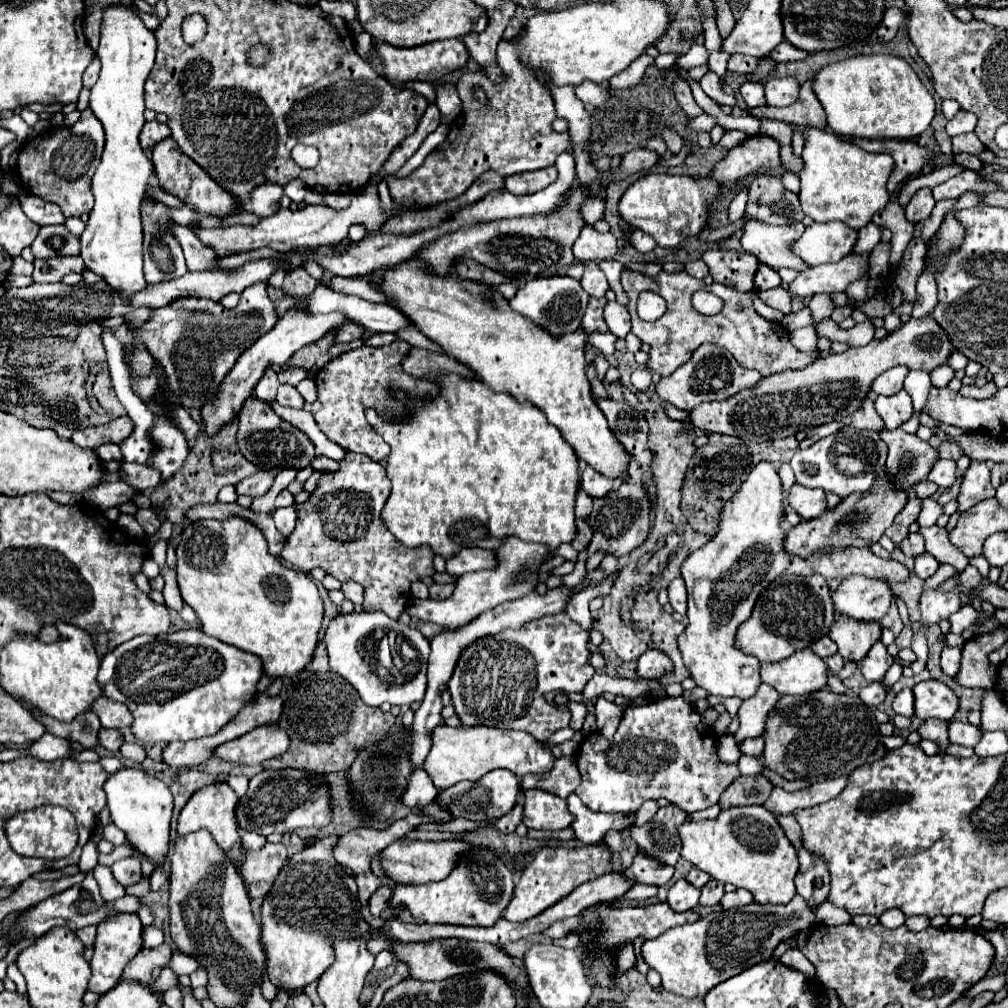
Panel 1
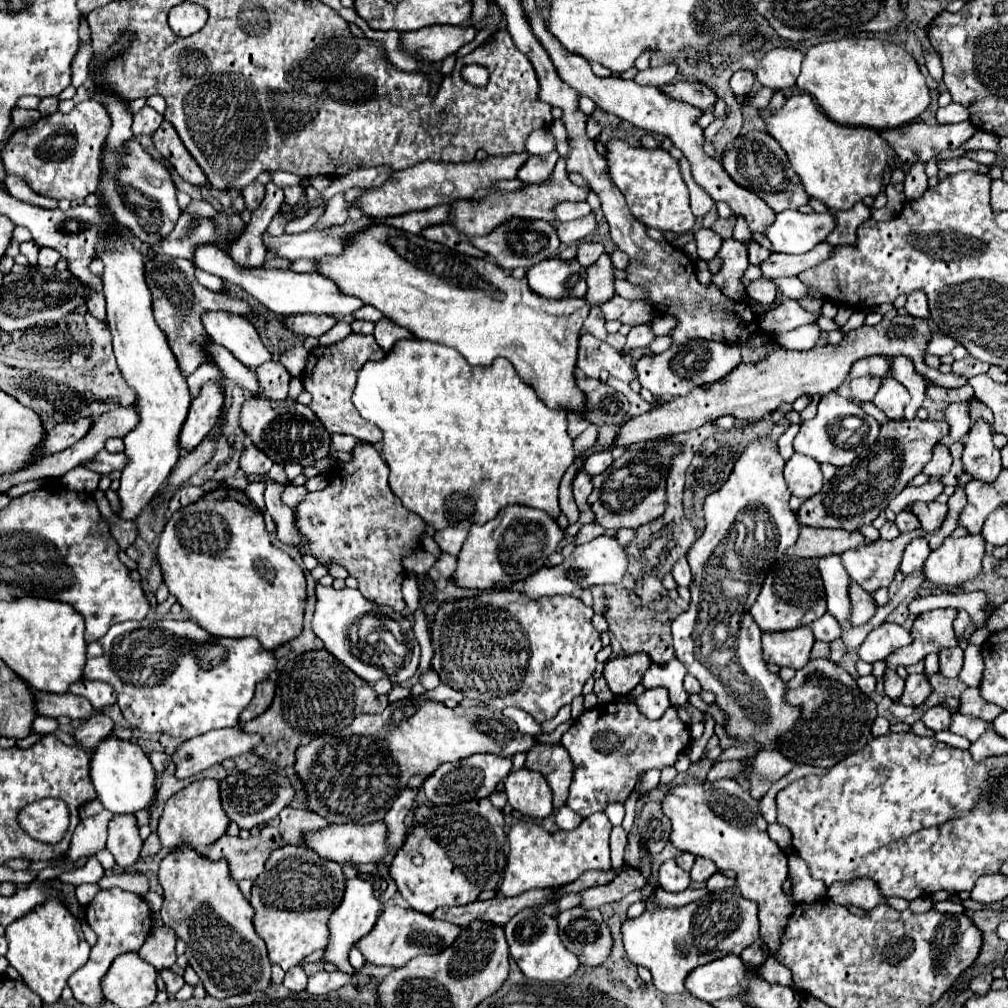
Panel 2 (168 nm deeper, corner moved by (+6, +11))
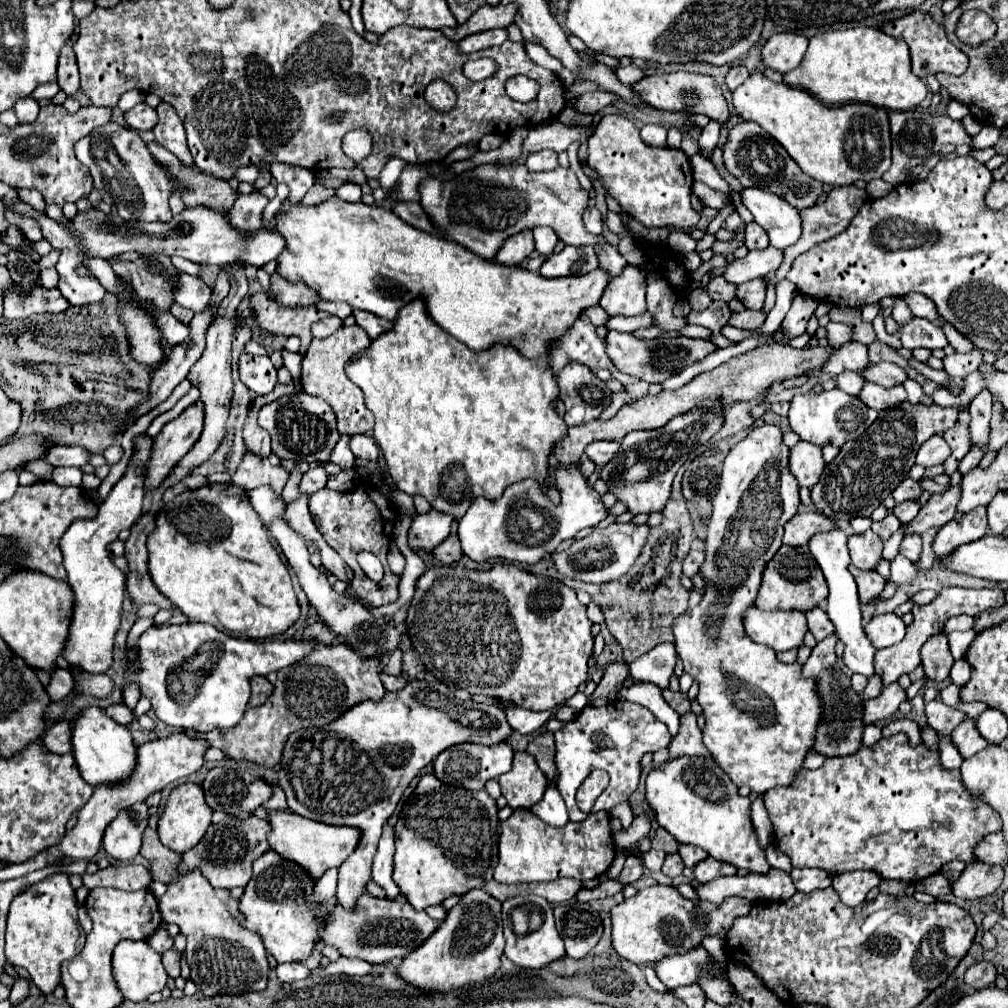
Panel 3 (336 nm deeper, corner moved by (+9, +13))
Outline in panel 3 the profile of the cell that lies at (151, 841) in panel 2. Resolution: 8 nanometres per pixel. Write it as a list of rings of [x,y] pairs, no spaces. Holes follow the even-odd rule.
[[[158,814],[150,816],[148,826],[144,830],[140,854],[152,864],[152,868],[150,868],[152,880],[172,884],[172,880],[178,880],[178,876],[180,876],[180,854],[168,850],[164,844],[160,844],[158,834],[156,834],[158,818],[160,818]]]

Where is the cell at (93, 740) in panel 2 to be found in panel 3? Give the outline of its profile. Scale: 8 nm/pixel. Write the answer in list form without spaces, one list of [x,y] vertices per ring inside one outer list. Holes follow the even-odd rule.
[[[60,720],[60,722],[48,724],[46,732],[42,736],[42,744],[46,744],[48,752],[68,754],[72,748],[72,744],[70,744],[70,722]]]

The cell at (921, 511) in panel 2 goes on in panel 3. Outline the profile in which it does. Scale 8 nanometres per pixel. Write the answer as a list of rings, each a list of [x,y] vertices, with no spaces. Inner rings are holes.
[[[906,478],[902,480],[902,484],[898,484],[898,488],[892,492],[894,500],[896,502],[904,502],[904,500],[912,500],[912,498],[918,498],[922,494],[922,488],[916,480],[912,478]]]

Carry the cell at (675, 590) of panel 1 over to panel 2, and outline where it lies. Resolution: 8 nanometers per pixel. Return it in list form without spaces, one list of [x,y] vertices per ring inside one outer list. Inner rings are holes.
[[[679,558],[671,570],[677,586],[689,586],[691,584],[691,570],[689,570],[689,564],[685,558]]]

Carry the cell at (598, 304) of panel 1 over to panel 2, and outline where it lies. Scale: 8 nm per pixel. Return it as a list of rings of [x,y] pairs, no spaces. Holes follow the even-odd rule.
[[[603,254],[593,266],[587,268],[587,294],[585,300],[591,306],[601,306],[609,302],[609,298],[615,294],[613,290],[613,264],[607,254]]]

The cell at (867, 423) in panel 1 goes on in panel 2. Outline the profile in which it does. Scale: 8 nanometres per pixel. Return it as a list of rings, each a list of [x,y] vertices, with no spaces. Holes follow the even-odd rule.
[[[853,378],[851,380],[851,400],[857,404],[865,404],[865,402],[873,402],[879,386],[881,386],[881,378]]]

